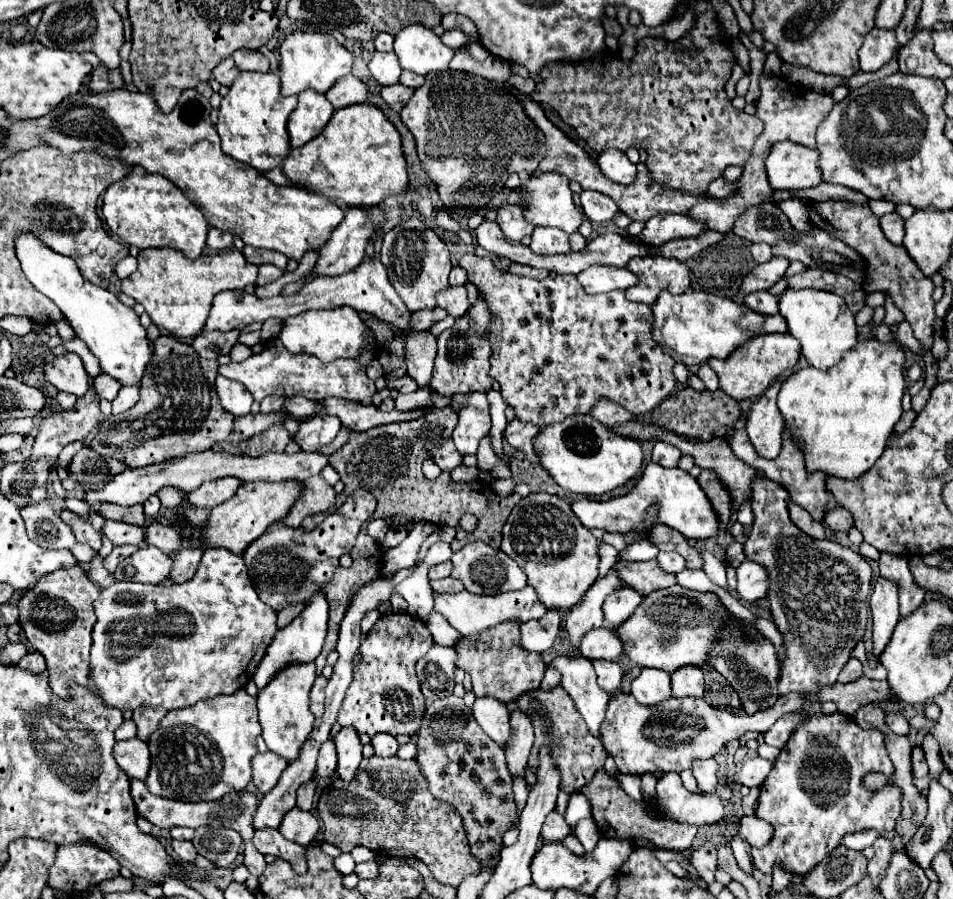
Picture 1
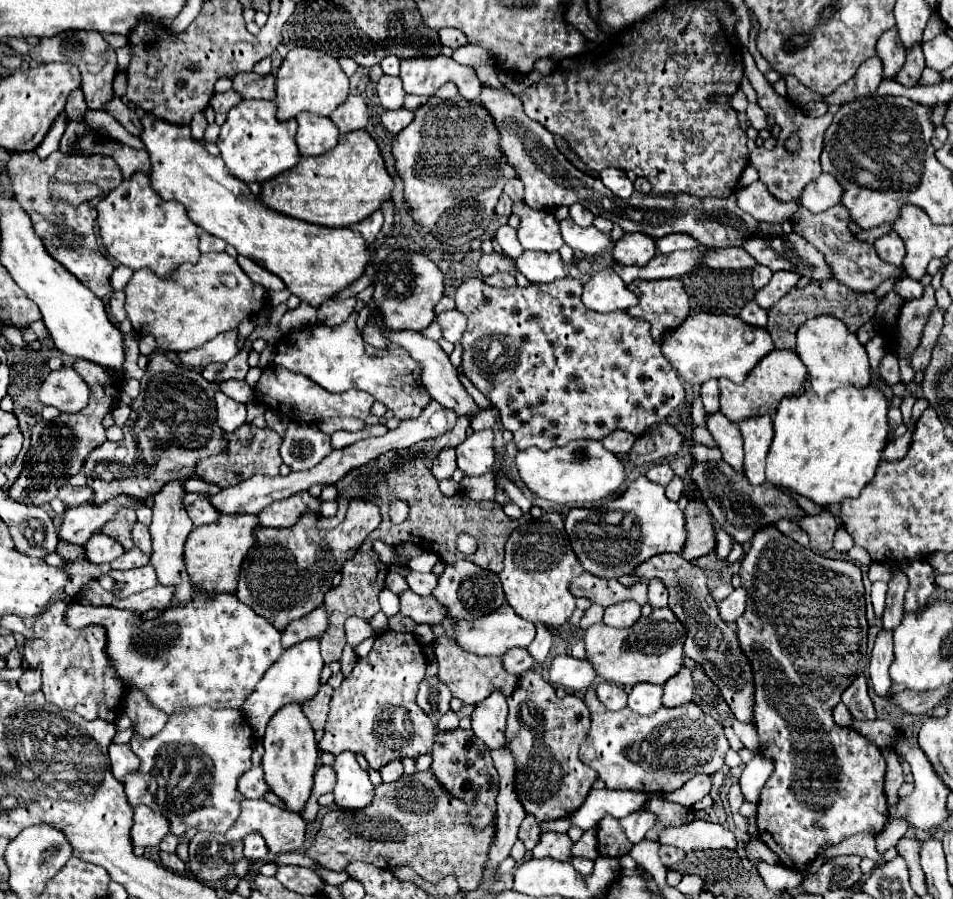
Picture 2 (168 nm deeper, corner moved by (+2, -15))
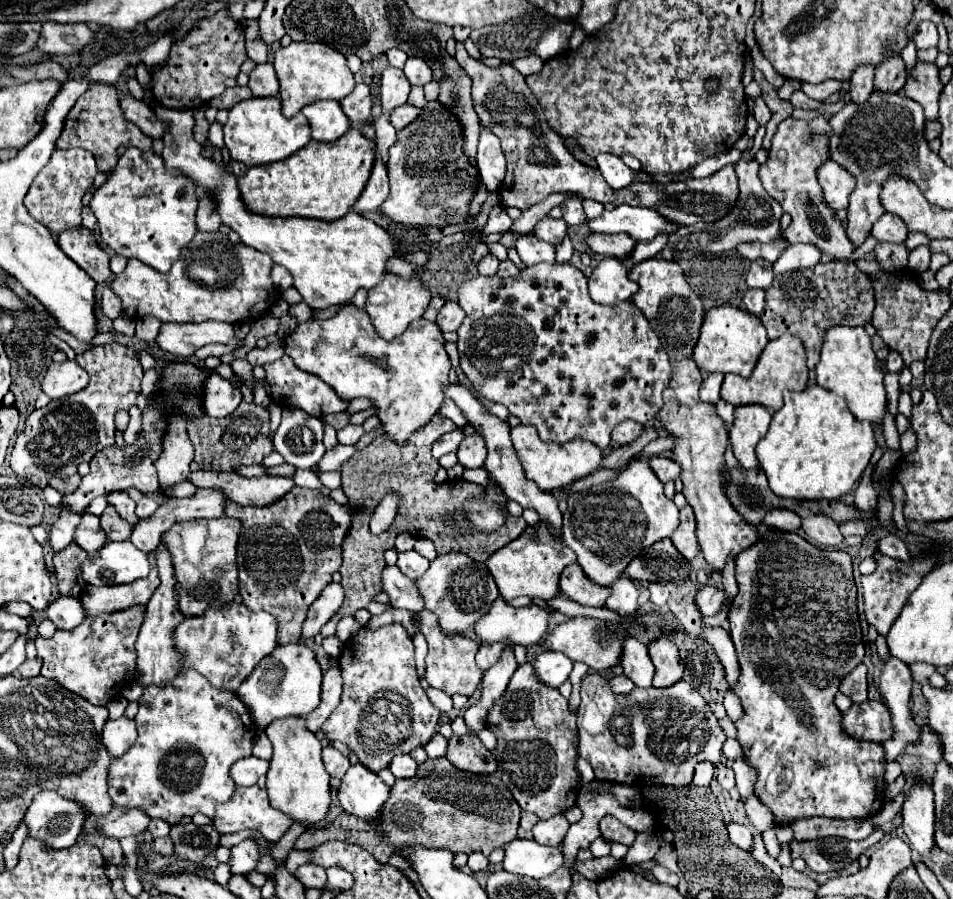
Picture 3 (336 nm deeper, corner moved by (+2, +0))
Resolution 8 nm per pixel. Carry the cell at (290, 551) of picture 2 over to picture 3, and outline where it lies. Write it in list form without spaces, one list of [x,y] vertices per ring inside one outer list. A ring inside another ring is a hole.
[[[293,488],[277,502],[255,508],[239,506],[235,502],[225,504],[225,516],[239,516],[241,532],[237,544],[239,564],[239,596],[251,612],[269,612],[277,620],[277,644],[293,644],[301,640],[301,626],[307,618],[309,606],[319,598],[321,590],[331,582],[331,576],[341,568],[341,542],[351,526],[351,510],[325,498],[319,490]]]

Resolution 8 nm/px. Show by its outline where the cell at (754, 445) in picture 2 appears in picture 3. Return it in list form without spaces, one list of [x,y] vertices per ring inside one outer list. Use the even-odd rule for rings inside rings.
[[[759,404],[735,408],[735,422],[729,430],[729,442],[735,458],[745,470],[759,466],[759,462],[755,460],[755,446],[767,434],[769,422],[771,414]]]

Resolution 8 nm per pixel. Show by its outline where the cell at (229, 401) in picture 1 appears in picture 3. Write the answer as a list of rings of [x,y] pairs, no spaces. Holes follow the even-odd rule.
[[[211,372],[203,382],[203,412],[209,418],[229,416],[241,402],[241,392],[229,380]]]

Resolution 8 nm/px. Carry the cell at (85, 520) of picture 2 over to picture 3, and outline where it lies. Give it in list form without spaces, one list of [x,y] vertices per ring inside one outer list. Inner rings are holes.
[[[61,510],[59,520],[49,530],[49,546],[53,552],[61,552],[63,548],[67,548],[73,542],[75,524],[79,524],[79,520],[81,520],[81,514]]]

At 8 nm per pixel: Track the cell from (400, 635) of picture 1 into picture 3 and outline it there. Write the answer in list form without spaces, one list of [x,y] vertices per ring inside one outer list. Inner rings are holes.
[[[387,624],[377,630],[363,626],[355,638],[347,640],[341,656],[337,658],[341,676],[343,676],[343,696],[341,704],[333,710],[333,714],[323,724],[323,734],[333,742],[339,740],[349,746],[351,752],[357,754],[359,762],[379,774],[387,768],[397,754],[409,754],[411,750],[425,746],[433,734],[437,732],[437,724],[441,712],[431,704],[425,690],[419,684],[415,660],[413,660],[413,640],[407,636],[407,630],[401,624]]]

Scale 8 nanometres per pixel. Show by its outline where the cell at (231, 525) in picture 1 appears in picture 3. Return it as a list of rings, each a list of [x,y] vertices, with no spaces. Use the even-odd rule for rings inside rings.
[[[227,516],[215,520],[193,520],[179,522],[163,534],[163,544],[167,546],[177,580],[177,610],[183,616],[203,616],[209,608],[225,608],[239,594],[237,580],[237,536],[239,536],[239,520],[231,520]]]

